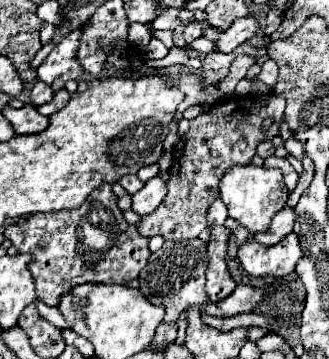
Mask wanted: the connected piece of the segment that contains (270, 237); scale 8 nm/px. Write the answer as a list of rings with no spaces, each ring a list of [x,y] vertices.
[[[284,207],[282,211],[278,211],[274,217],[272,217],[272,223],[268,227],[268,231],[264,233],[256,233],[254,239],[262,245],[274,245],[278,243],[282,237],[286,237],[288,233],[292,233],[292,225],[294,225],[294,209],[288,209]]]

